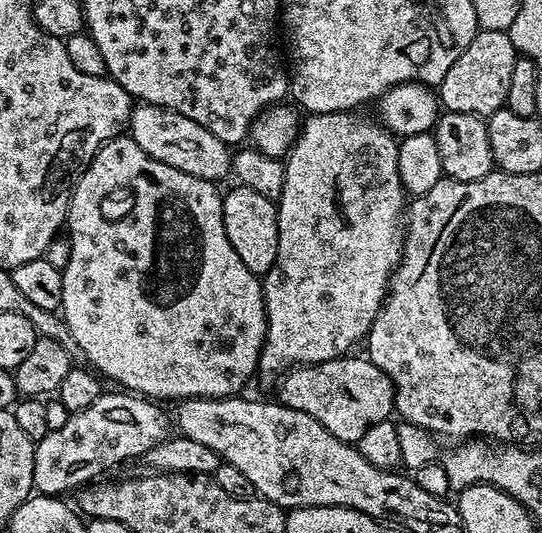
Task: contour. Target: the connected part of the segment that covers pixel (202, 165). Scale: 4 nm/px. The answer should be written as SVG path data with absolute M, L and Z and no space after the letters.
M149 103L133 106L130 120L130 137L154 161L162 161L162 165L170 165L174 169L182 169L182 173L190 173L190 177L202 177L213 181L229 178L232 170L233 152L229 144L223 143L210 129L198 125L198 121L190 121L190 117L182 117L182 113L171 111L169 107L159 107Z

